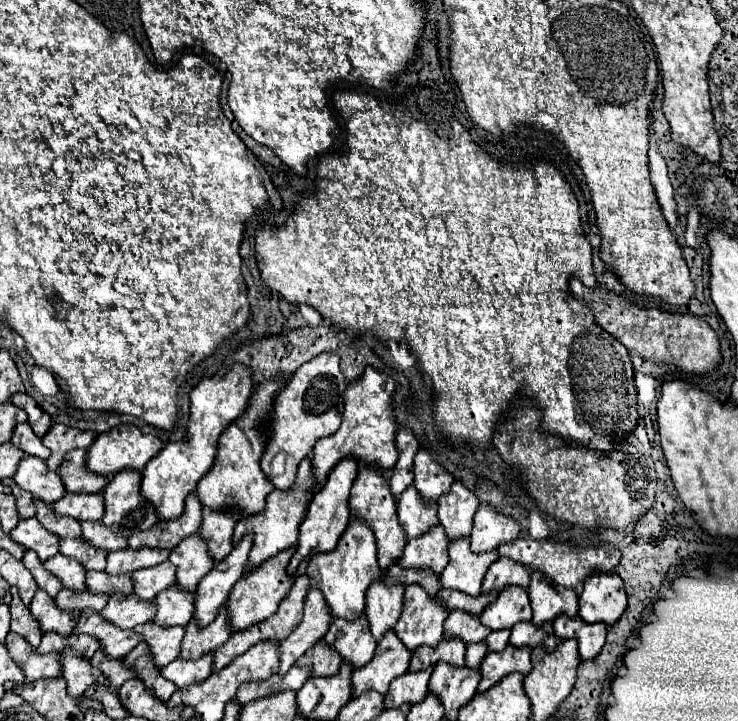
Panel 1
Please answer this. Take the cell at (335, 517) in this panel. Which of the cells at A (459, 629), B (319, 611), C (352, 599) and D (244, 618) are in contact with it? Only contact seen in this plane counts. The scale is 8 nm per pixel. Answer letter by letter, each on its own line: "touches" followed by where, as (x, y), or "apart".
A: apart
B: apart
C: touches (335, 544)
D: touches (289, 563)

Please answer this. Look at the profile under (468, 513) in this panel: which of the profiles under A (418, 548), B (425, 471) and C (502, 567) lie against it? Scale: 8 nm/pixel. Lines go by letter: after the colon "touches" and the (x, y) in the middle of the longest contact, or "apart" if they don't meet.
A: touches (445, 531)
B: touches (446, 491)
C: apart

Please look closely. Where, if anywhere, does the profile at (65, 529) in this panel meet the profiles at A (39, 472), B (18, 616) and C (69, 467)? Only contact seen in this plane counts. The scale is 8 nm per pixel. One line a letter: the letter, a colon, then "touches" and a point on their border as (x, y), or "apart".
A: touches (43, 500)
B: apart
C: apart

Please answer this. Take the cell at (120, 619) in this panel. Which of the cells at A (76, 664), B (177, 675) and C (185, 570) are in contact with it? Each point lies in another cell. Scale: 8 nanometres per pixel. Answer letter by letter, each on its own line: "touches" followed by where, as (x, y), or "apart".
A: apart
B: apart
C: apart

